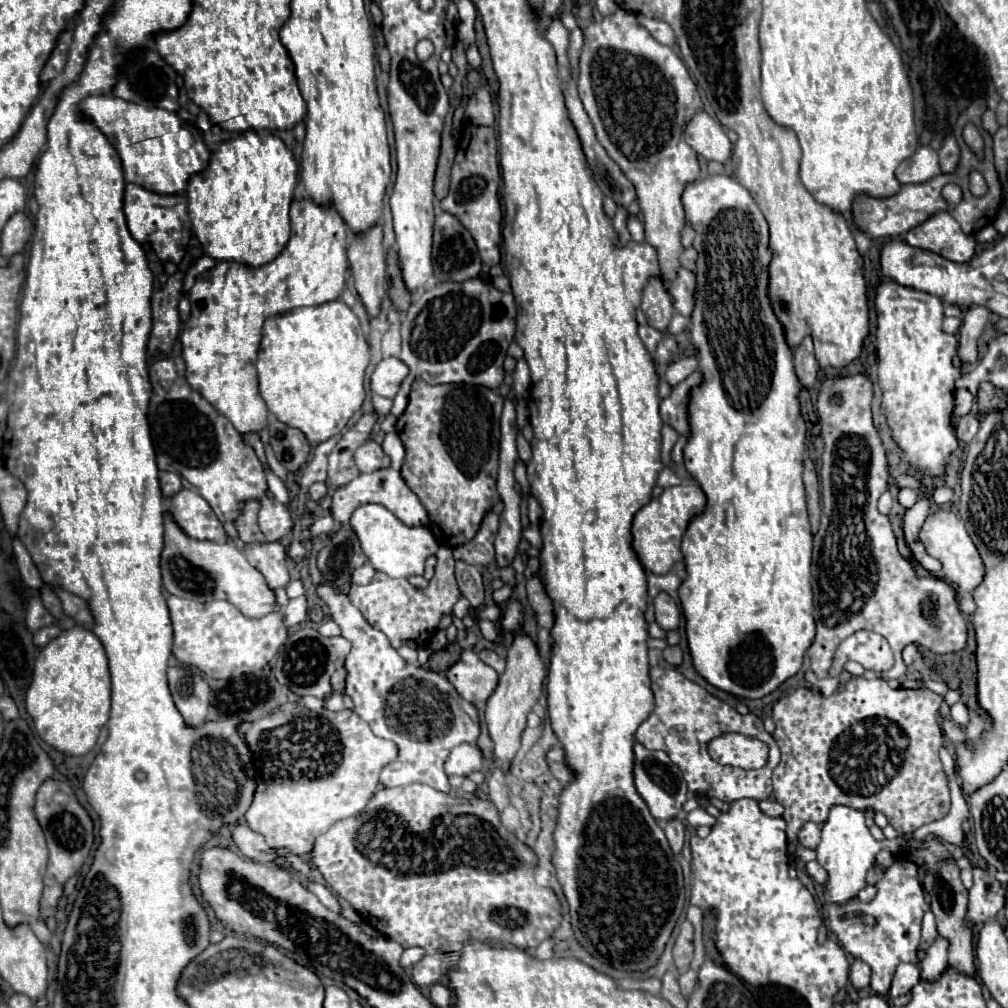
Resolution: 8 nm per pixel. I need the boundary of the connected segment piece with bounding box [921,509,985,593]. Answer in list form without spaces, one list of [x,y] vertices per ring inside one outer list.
[[[939,509],[937,513],[929,515],[925,525],[923,525],[923,529],[921,529],[921,541],[923,541],[925,549],[927,549],[927,553],[943,563],[943,577],[945,577],[945,581],[955,583],[957,589],[969,591],[969,593],[975,591],[981,585],[981,581],[985,577],[983,559],[979,555],[977,547],[973,545],[971,537],[967,535],[965,523],[959,517],[955,517],[951,511]]]

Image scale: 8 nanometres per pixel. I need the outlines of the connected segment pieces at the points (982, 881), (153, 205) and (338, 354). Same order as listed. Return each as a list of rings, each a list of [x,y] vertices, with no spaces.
[[[973,867],[973,887],[969,889],[969,925],[985,923],[997,915],[997,911],[1005,905],[1005,891],[1001,883],[991,877],[985,869]]]
[[[129,183],[125,187],[125,217],[127,217],[127,225],[129,231],[133,235],[135,241],[139,243],[151,243],[157,257],[161,261],[175,261],[179,263],[185,255],[185,247],[189,243],[189,235],[191,235],[191,225],[189,225],[189,215],[187,215],[187,199],[185,195],[173,195],[173,197],[165,197],[165,195],[157,195],[157,193],[149,193],[147,189]]]
[[[329,301],[317,307],[293,309],[285,315],[267,319],[257,359],[259,393],[267,409],[285,425],[305,433],[311,445],[319,445],[339,435],[347,421],[361,409],[365,401],[365,369],[369,365],[369,345],[363,337],[361,323],[343,301]]]

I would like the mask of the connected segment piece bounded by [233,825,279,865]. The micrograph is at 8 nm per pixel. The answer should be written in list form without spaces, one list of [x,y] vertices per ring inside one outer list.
[[[237,825],[233,829],[233,841],[237,843],[239,851],[243,853],[243,857],[255,861],[255,863],[271,863],[275,861],[279,855],[275,849],[271,849],[267,845],[267,841],[259,835],[259,833],[253,833],[247,825]]]

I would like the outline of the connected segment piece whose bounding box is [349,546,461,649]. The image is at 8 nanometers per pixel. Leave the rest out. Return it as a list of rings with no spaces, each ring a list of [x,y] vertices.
[[[440,546],[437,553],[435,575],[429,581],[427,589],[415,589],[407,579],[393,579],[385,573],[375,573],[373,581],[369,585],[351,585],[349,599],[351,603],[363,613],[363,617],[373,625],[375,629],[383,631],[389,639],[389,643],[397,649],[403,643],[409,643],[413,647],[425,645],[431,635],[435,633],[435,627],[441,619],[441,615],[451,613],[455,601],[459,599],[459,587],[453,575],[455,559],[449,547]]]

